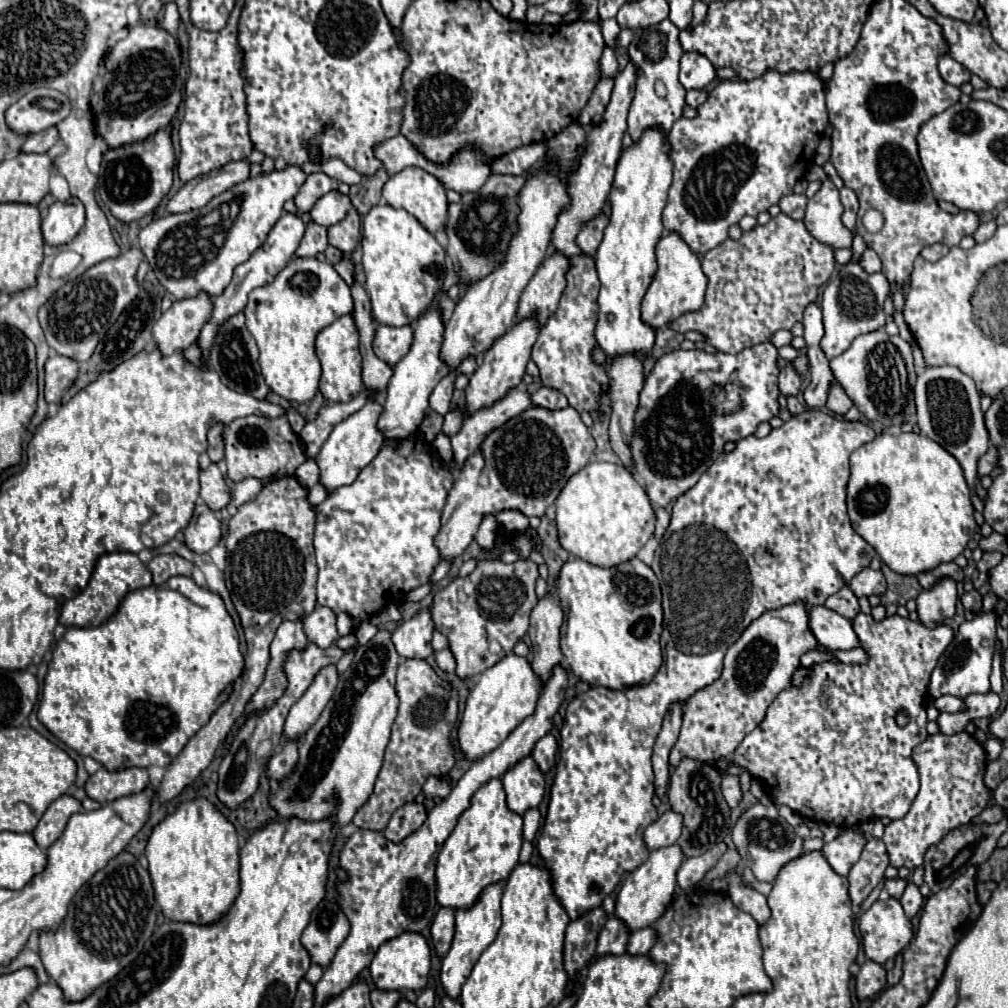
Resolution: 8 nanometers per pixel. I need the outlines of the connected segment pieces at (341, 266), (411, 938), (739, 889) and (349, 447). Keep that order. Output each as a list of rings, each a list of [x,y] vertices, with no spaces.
[[[345,256],[339,264],[335,264],[335,270],[341,274],[341,278],[345,282],[353,282],[353,262],[351,262],[351,256]]]
[[[403,932],[393,940],[381,944],[371,962],[371,978],[381,990],[421,990],[427,984],[429,968],[431,968],[431,948],[423,934],[419,932]]]
[[[739,874],[729,876],[729,896],[731,896],[733,904],[737,908],[741,908],[743,912],[751,914],[759,926],[765,924],[765,920],[769,920],[771,912],[767,906],[767,898],[763,894],[759,894],[757,890],[743,886]]]
[[[377,400],[367,402],[359,412],[351,414],[343,422],[339,422],[333,428],[333,432],[329,434],[329,438],[325,440],[325,444],[321,446],[321,450],[317,454],[317,464],[321,470],[319,480],[325,484],[325,488],[329,492],[333,492],[339,486],[351,484],[357,478],[359,470],[363,466],[367,466],[377,456],[377,452],[381,450],[383,436],[381,436],[381,430],[377,428],[377,420],[379,420],[381,412],[383,412],[383,406]]]

